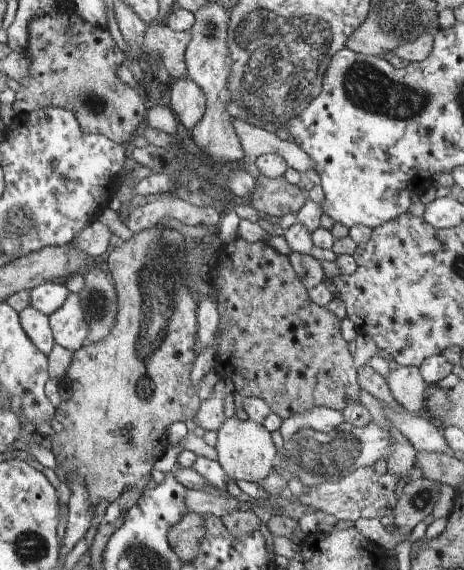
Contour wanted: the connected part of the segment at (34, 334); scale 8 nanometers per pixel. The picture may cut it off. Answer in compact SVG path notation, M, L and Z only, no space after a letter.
M28 306L19 313L23 331L29 331L29 339L44 355L50 355L55 346L55 337L52 335L51 321L44 312Z

